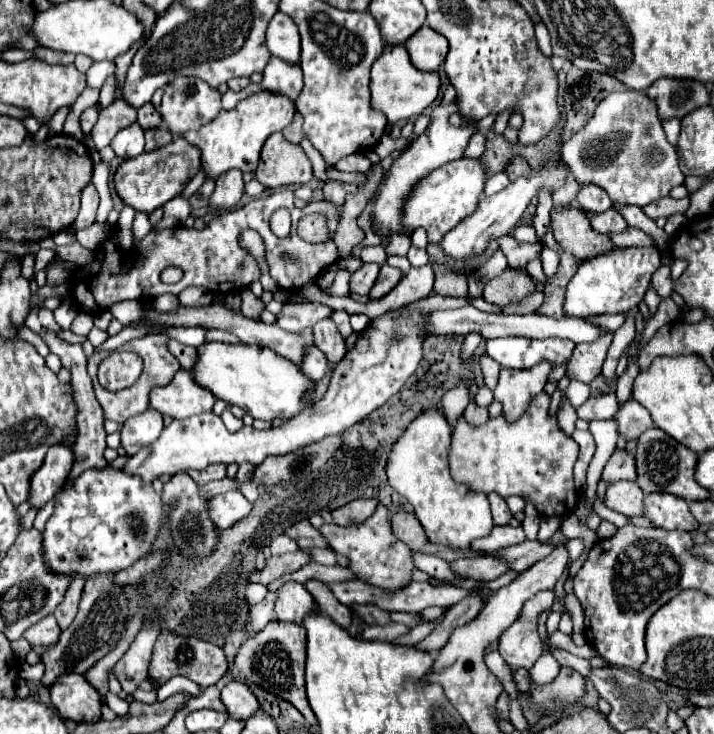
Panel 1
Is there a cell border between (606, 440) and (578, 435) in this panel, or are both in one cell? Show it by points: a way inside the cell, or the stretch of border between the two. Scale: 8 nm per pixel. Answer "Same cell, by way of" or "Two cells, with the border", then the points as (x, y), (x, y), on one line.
Two cells, with the border (581, 492), (587, 484), (587, 471), (591, 459), (593, 459), (593, 455), (595, 455), (597, 450), (595, 438), (589, 430)

